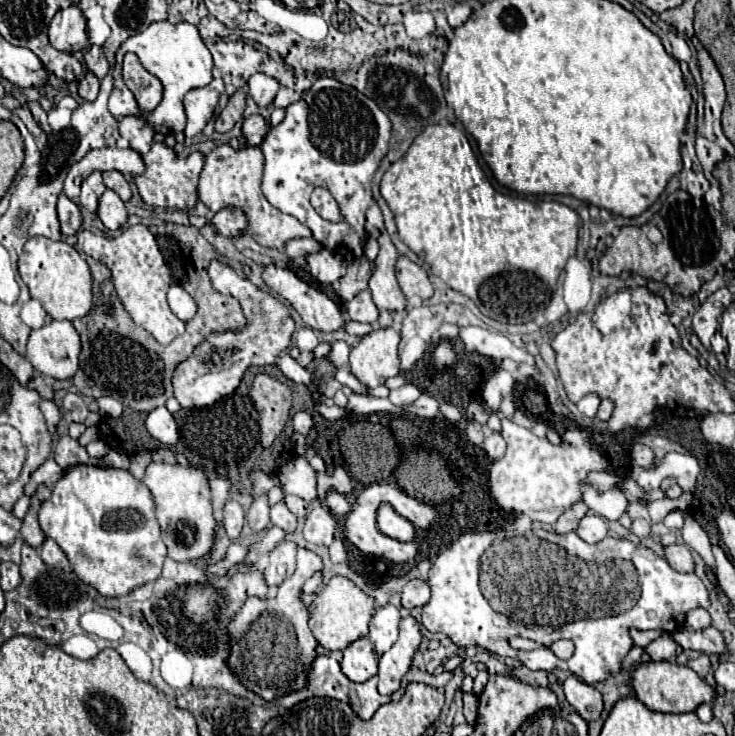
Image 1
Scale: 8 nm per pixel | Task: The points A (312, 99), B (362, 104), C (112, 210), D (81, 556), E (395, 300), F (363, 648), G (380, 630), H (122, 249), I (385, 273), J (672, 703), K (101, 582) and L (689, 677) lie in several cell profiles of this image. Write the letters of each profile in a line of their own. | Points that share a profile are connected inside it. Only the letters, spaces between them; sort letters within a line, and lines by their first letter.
A B
C
D K
E I
F
G
H
J L

